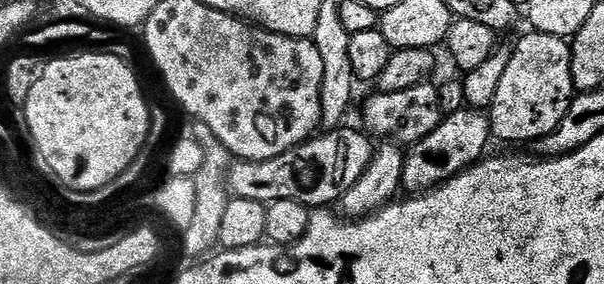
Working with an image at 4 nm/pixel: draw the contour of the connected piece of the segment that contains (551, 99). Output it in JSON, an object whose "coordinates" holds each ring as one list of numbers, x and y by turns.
{"coordinates":[[528,31,528,34,517,43,516,49,511,50,512,58,506,67,505,74,502,75,502,83,498,83,498,95,494,95,494,103,490,110,490,120,492,122,492,136,498,142,500,141,540,141,543,137,551,138,557,127,564,122,566,111,572,106,576,85,572,82,572,46,563,37,554,37,545,33]]}

